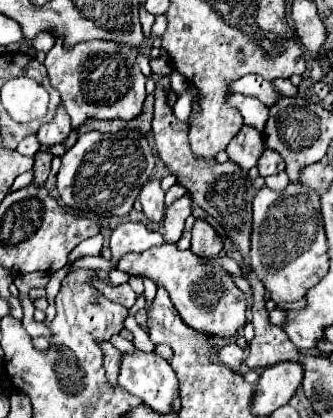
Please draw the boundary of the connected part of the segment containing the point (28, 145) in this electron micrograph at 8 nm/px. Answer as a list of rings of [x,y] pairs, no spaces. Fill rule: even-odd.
[[[30,135],[30,137],[22,139],[22,143],[16,147],[18,153],[30,155],[30,157],[34,157],[38,153],[38,149],[40,149],[40,143],[38,143],[38,137],[36,135]]]

